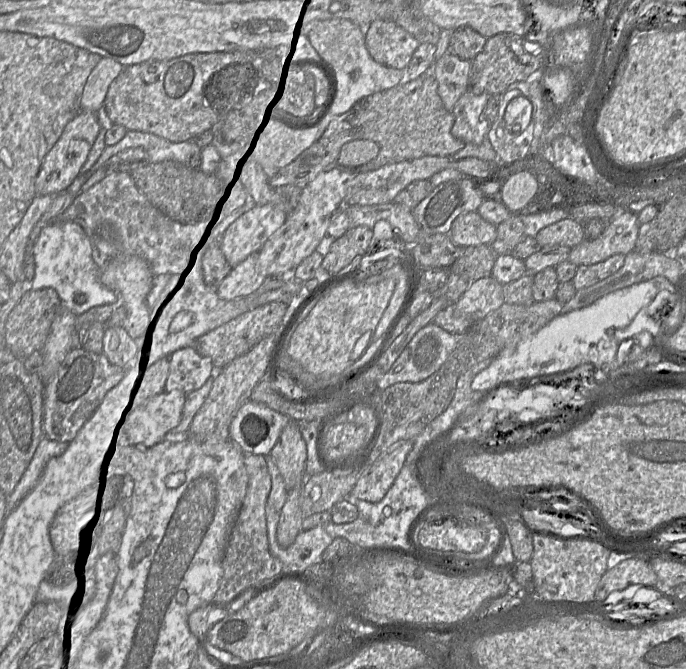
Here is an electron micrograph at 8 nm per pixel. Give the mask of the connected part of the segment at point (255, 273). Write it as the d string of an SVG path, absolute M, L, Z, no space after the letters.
M259 252L234 267L217 288L218 296L226 301L237 300L255 294L269 278L261 271Z

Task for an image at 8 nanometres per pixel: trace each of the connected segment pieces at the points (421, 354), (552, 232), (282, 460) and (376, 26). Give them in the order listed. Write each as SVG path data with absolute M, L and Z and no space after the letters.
M433 322L427 324L414 335L392 367L383 375L382 378L376 381L376 388L368 389L384 391L396 383L417 383L427 379L439 370L456 347L457 342L457 335L442 329Z
M570 217L543 228L535 238L542 247L562 245L570 248L585 239L582 222Z
M294 421L282 430L269 456L283 477L287 492L302 487L306 479L307 447Z
M379 20L365 27L366 48L381 65L406 70L420 43L393 20Z

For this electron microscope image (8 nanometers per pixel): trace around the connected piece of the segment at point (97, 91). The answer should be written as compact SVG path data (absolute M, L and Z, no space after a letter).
M102 58L87 78L80 98L80 109L102 115L108 88L123 68L113 59Z

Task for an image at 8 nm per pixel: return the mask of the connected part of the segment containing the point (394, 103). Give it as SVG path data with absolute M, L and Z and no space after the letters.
M429 72L425 73L424 75L420 76L416 79L413 79L413 80L406 79L403 83L401 83L393 88L390 88L390 89L387 89L387 90L384 90L381 92L377 92L377 93L374 93L368 97L364 97L364 98L360 99L359 101L357 101L354 104L354 106L350 110L348 110L347 112L345 112L345 113L341 114L340 116L338 116L337 118L335 118L328 125L327 129L325 130L323 135L319 138L319 140L317 140L311 147L309 147L307 150L305 150L292 164L287 166L285 169L283 169L281 172L279 172L276 175L276 189L277 189L277 187L285 187L285 186L294 186L294 187L299 187L299 188L305 187L307 184L312 182L320 172L324 171L325 169L331 169L333 167L336 167L341 150L343 149L343 147L345 145L347 145L351 142L358 142L358 147L361 146L361 150L362 150L362 153L357 155L357 157L359 157L359 158L362 157L361 166L358 166L358 167L352 169L352 173L355 173L355 174L365 173L368 171L376 170L376 169L378 169L382 166L388 165L388 164L399 163L399 162L403 162L403 161L407 161L407 160L413 160L413 159L421 158L424 156L451 157L456 152L463 149L466 145L466 143L464 141L462 141L452 135L452 128L454 126L454 123L455 123L455 117L451 111L448 111L445 108L445 106L442 102L442 99L440 98L440 96L438 94L437 81L431 73L429 73Z

